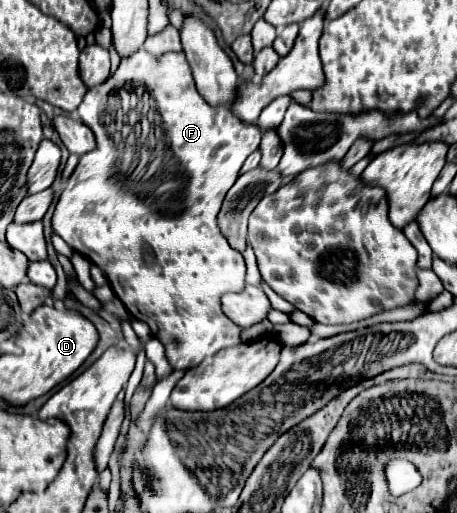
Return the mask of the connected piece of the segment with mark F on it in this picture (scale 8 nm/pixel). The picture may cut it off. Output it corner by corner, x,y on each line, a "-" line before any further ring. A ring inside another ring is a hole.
138,50
120,62
114,76
86,92
78,106
78,114
94,132
98,146
94,152
80,158
74,174
66,182
52,216
54,232
72,250
84,254
104,270
114,294
122,300
126,310
134,318
146,322
152,336
164,344
166,358
174,370
194,368
218,350
236,346
240,330
226,318
220,298
226,292
242,290
246,266
242,254
232,250
228,240
220,234
216,216
226,192
238,178
240,166
258,148
262,138
260,130
254,124
240,122
230,108
212,108
206,104
196,90
184,52
170,52
162,58
154,58
-
178,196
182,212
170,214
174,212
170,204
176,202

